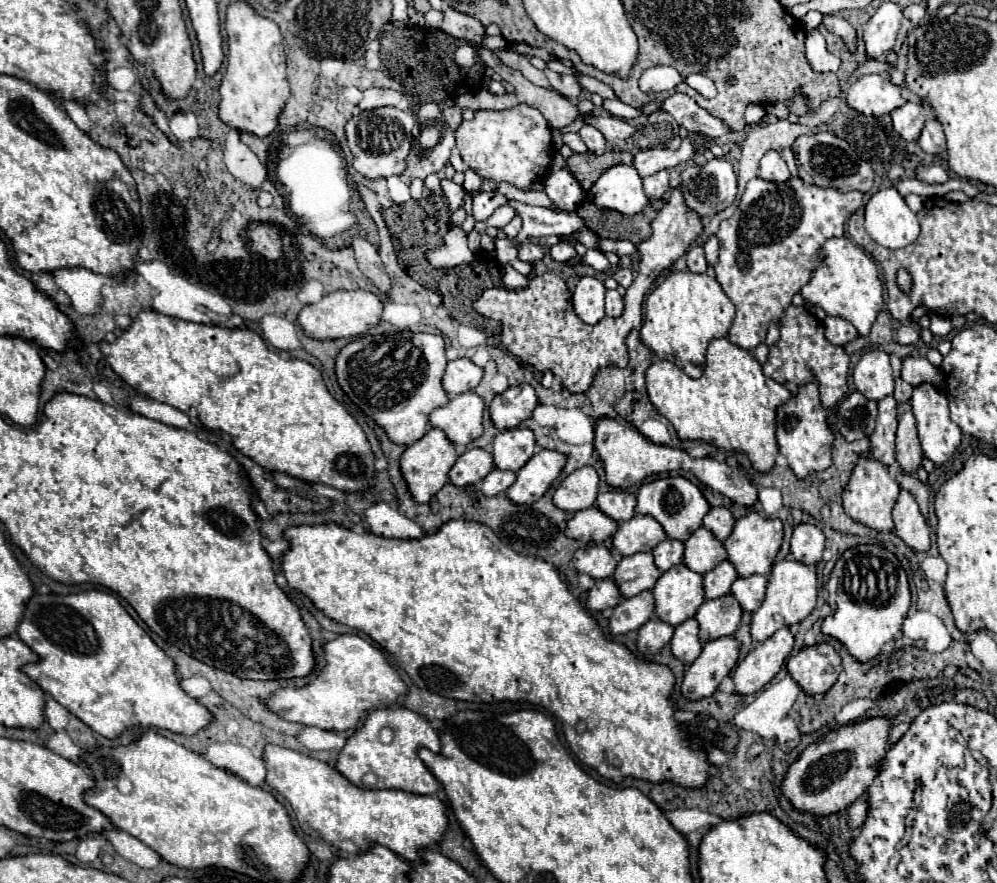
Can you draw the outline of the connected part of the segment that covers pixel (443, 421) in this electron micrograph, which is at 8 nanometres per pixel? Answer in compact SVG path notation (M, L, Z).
M464 392L454 396L446 406L436 408L430 414L430 424L444 430L454 444L470 444L484 434L482 414L484 398L476 392Z

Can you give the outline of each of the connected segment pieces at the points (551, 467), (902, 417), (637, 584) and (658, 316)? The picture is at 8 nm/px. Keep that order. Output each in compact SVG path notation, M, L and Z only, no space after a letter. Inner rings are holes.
M540 450L536 452L526 466L518 470L516 482L508 488L508 498L514 504L534 504L534 500L542 498L544 492L552 486L566 464L566 454L558 450Z
M898 402L896 460L904 472L914 472L922 460L922 446L918 440L916 420L910 402Z
M636 552L634 556L624 556L614 572L614 582L626 598L632 598L644 590L652 590L660 578L660 568L654 562L652 552Z
M690 270L670 272L664 282L650 292L644 310L646 318L640 330L640 340L650 348L650 352L674 362L692 378L698 378L704 370L708 342L726 336L734 320L734 304L724 294L718 280Z

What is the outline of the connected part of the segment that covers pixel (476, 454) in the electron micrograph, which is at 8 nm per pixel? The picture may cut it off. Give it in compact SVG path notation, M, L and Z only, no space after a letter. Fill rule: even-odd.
M484 448L466 450L448 472L454 486L470 486L484 480L494 470L492 454Z

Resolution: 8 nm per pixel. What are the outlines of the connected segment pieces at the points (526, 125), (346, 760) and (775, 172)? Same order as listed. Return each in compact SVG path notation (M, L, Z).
M524 104L502 112L478 110L474 120L458 126L456 148L464 164L478 176L488 180L506 180L524 192L548 174L554 156L552 130L546 124L546 118L536 108Z
M382 708L370 712L364 726L348 738L346 746L340 750L336 768L360 788L396 788L412 794L436 794L440 790L440 782L418 758L418 748L428 748L434 754L442 752L440 736L428 720L408 708Z
M768 150L760 160L758 176L764 180L770 180L770 182L786 182L790 178L790 170L776 150Z

